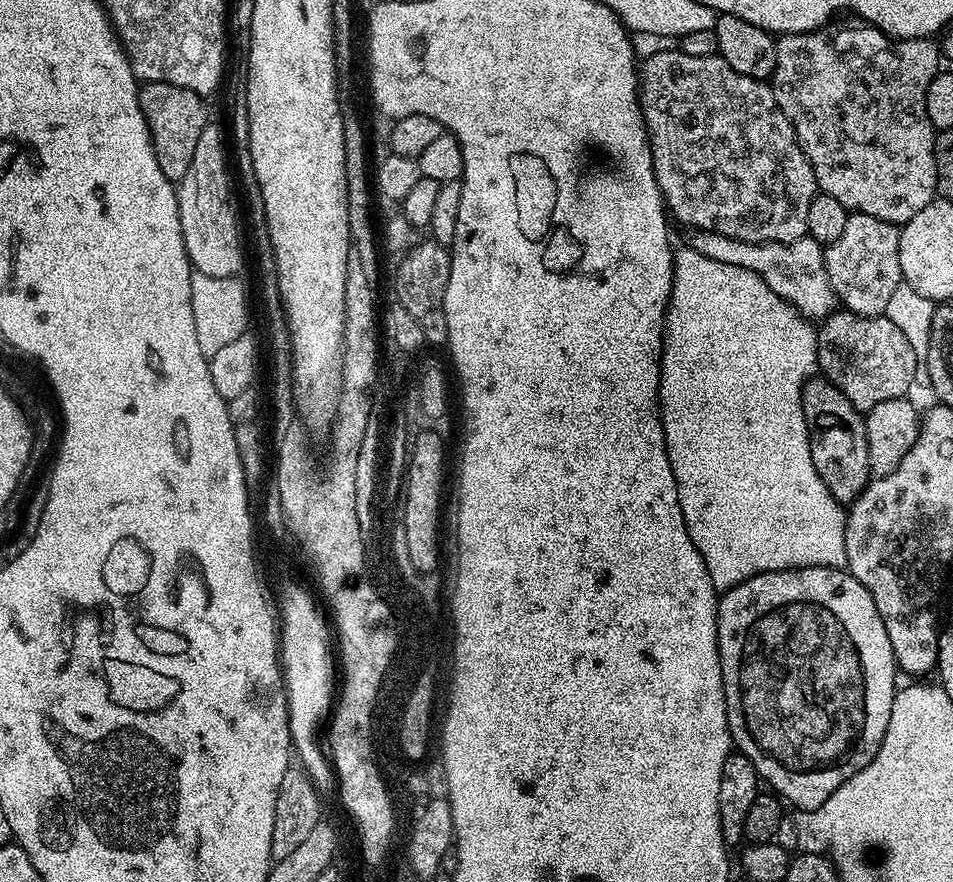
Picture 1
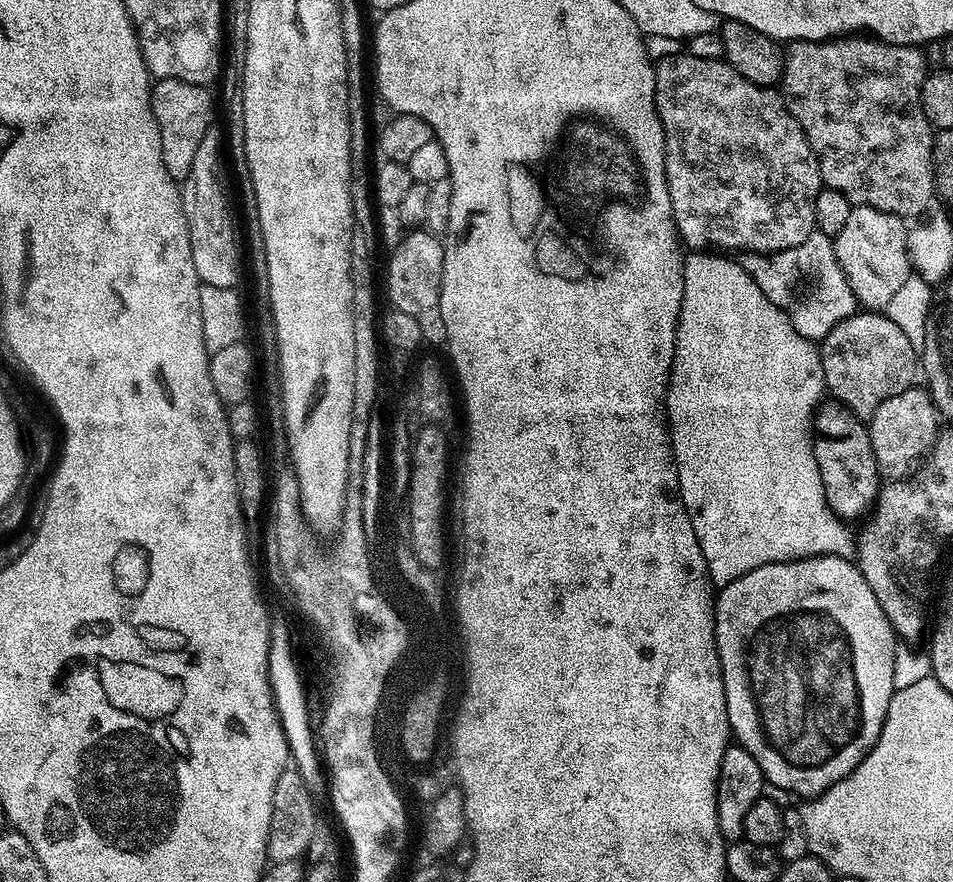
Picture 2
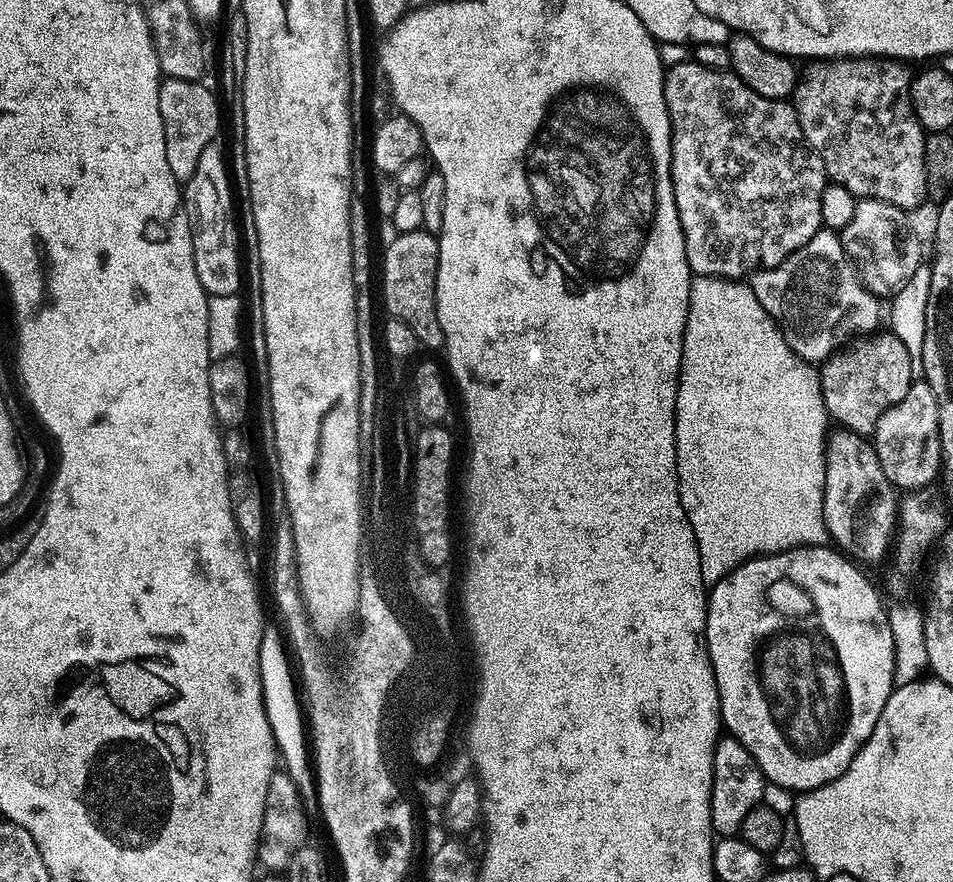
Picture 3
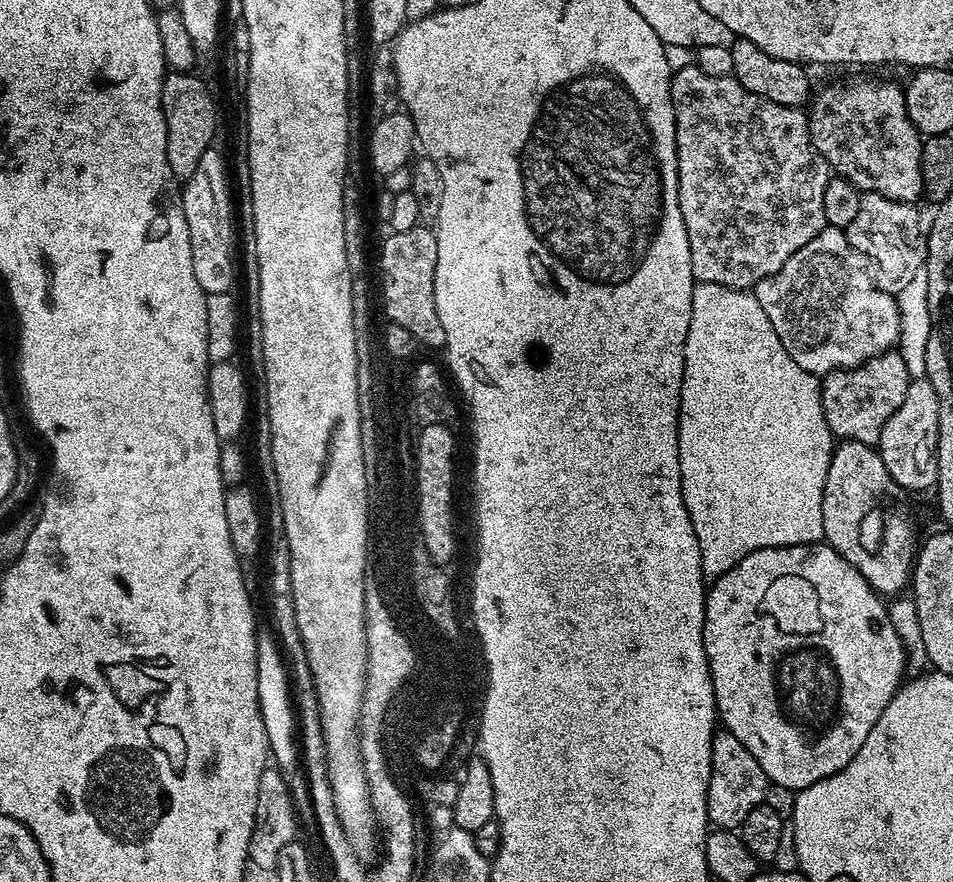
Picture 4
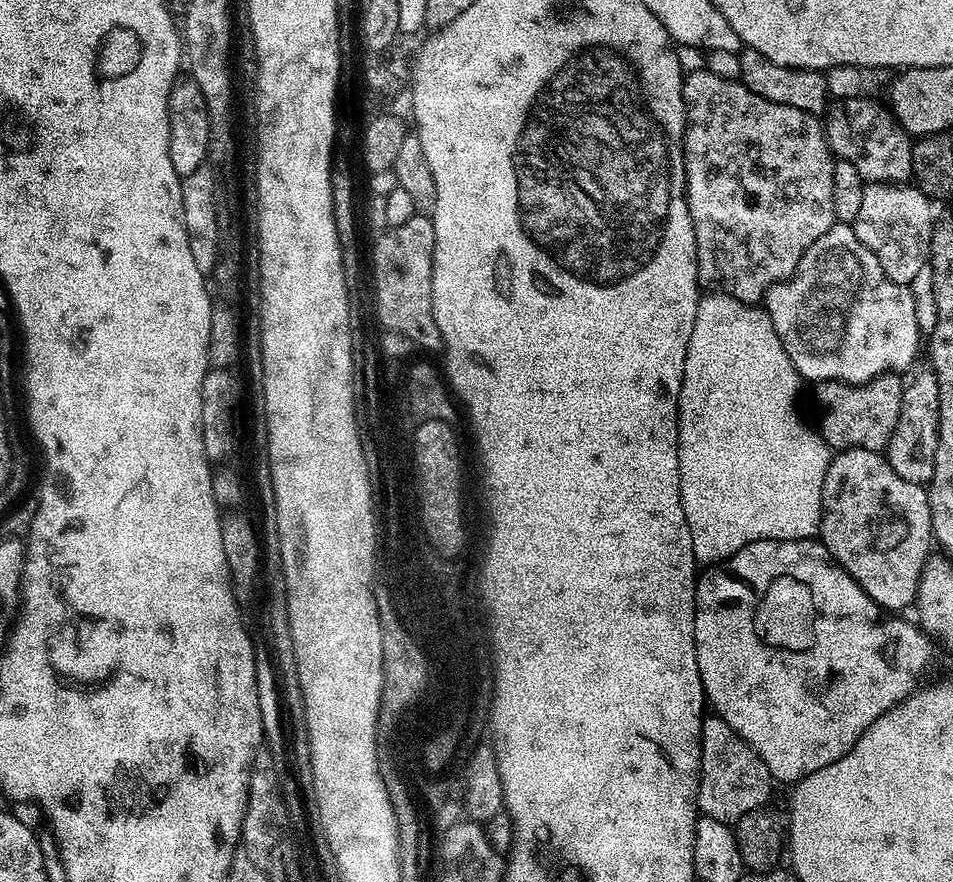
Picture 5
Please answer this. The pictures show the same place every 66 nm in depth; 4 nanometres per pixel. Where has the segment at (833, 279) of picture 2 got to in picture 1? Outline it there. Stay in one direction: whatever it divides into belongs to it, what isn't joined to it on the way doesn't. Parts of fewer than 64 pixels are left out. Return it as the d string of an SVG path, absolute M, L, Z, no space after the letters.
M696 230L691 233L690 247L698 250L698 254L706 254L706 258L714 258L714 262L726 262L730 266L742 266L742 270L750 270L758 274L787 304L793 304L801 316L812 322L823 321L824 317L837 311L836 291L830 286L830 278L826 274L824 248L811 236L803 236L789 244L751 244L738 238L726 238L726 234Z

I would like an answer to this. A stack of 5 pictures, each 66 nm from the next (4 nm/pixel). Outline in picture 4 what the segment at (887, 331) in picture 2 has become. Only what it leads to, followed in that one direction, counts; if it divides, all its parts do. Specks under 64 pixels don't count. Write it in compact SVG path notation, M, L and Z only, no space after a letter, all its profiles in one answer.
M896 350L879 352L856 368L835 368L822 377L820 401L833 437L879 445L882 426L902 406L910 383L906 362Z

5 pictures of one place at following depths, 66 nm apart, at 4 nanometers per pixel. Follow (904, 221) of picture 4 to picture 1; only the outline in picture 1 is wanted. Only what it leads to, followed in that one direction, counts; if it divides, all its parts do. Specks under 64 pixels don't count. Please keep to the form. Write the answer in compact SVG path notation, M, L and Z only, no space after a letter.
M851 213L846 222L846 230L842 230L842 238L838 242L824 248L826 274L830 278L830 286L836 291L837 301L847 311L859 316L883 316L889 305L894 290L902 283L900 274L900 228L890 222L882 222L882 218L870 218L870 214Z

